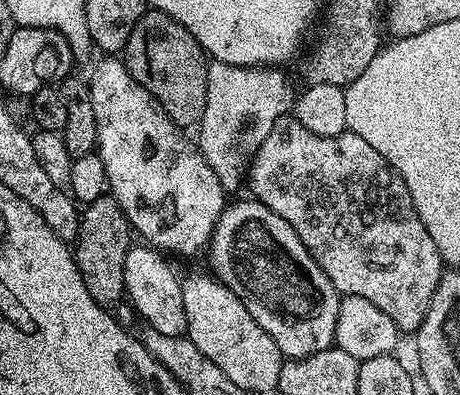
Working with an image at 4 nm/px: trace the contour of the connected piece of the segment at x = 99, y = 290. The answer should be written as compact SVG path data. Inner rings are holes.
M112 196L92 200L81 211L78 237L73 247L74 262L80 268L80 276L88 288L88 296L92 296L96 304L100 304L108 311L113 311L114 306L120 305L126 298L124 256L129 252L131 245L130 221L124 216L120 204Z

